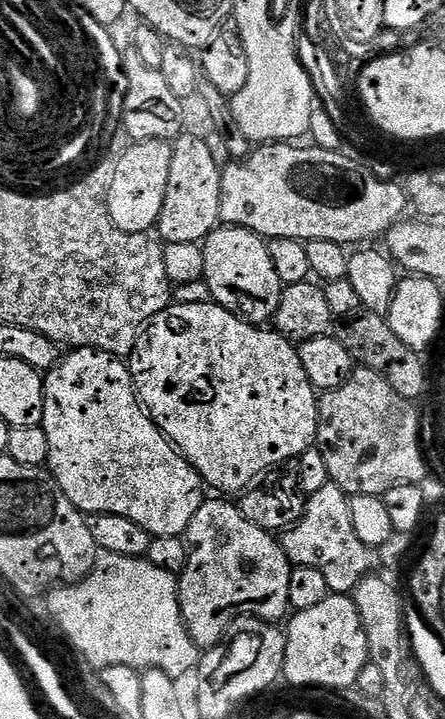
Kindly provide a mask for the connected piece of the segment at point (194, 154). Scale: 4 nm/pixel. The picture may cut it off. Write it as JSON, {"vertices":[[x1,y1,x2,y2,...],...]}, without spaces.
{"vertices":[[180,134,172,144,169,185,156,227,159,239,165,244,200,244,220,224,221,174,216,158,202,139]]}

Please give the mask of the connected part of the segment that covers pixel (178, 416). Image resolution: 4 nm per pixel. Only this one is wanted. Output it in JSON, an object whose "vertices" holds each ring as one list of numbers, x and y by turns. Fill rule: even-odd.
{"vertices":[[173,302,165,312,160,312,149,320,144,331,136,339,136,348,127,361,132,372,133,385,139,401,153,422,161,429,166,439,192,464,209,489,217,488,217,493,236,492,240,494,249,486,255,485,258,478,263,477,269,468,278,468,292,462,295,456,300,456,309,447,315,445,318,426,320,425,320,405,318,392,313,388,306,370,302,366,302,358,297,352,297,345,288,340,277,330,270,330,264,326,248,324,232,313,228,313,220,304,179,304]]}

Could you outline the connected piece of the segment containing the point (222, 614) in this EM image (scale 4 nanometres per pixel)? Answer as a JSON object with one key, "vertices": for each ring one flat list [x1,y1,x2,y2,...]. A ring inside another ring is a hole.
{"vertices":[[205,499,189,524,186,533,188,557,183,572,178,576,181,617,190,638,200,650,215,648,227,636,230,624,243,616,278,624,289,615,291,609,288,592,268,584,271,576,286,582,293,572,293,565,289,564,288,556,284,553,283,543,273,533,254,526,254,522,247,520,235,503,227,504,224,501,227,499,216,499,220,500]]}

